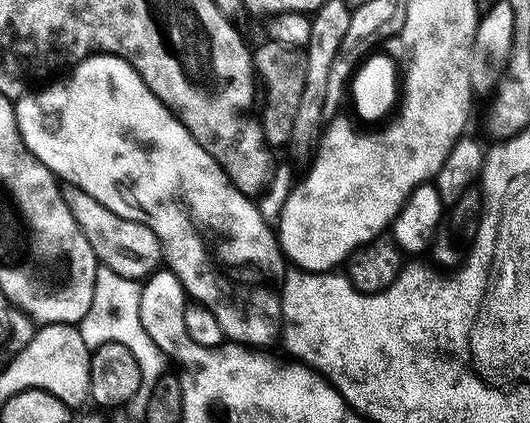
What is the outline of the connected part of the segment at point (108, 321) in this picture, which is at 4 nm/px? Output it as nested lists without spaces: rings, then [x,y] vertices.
[[[103,266],[97,267],[96,281],[94,282],[94,298],[90,302],[90,310],[80,319],[79,330],[82,338],[89,342],[103,342],[113,340],[122,342],[140,367],[140,392],[135,398],[137,405],[143,406],[150,402],[150,394],[154,382],[160,376],[165,375],[166,357],[162,350],[151,340],[150,335],[143,329],[140,317],[140,294],[142,288],[137,281],[130,278],[122,278],[122,274],[114,274],[114,270]]]

